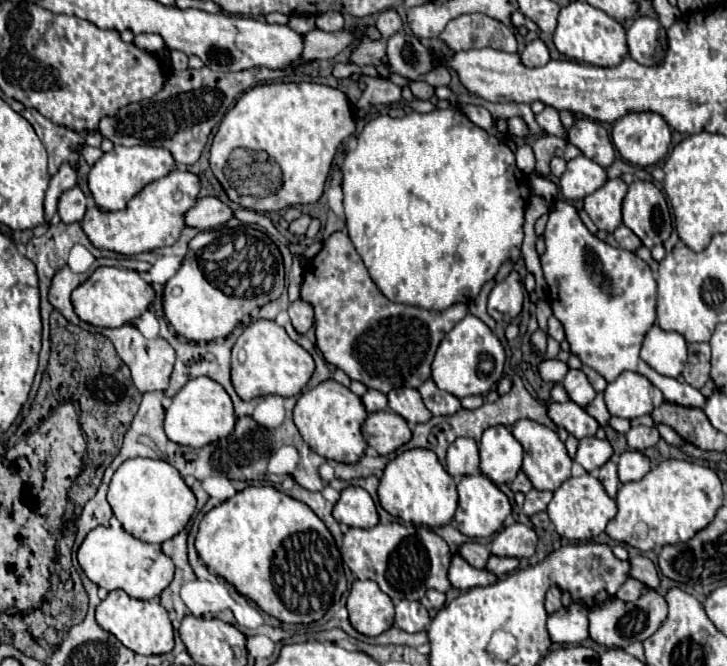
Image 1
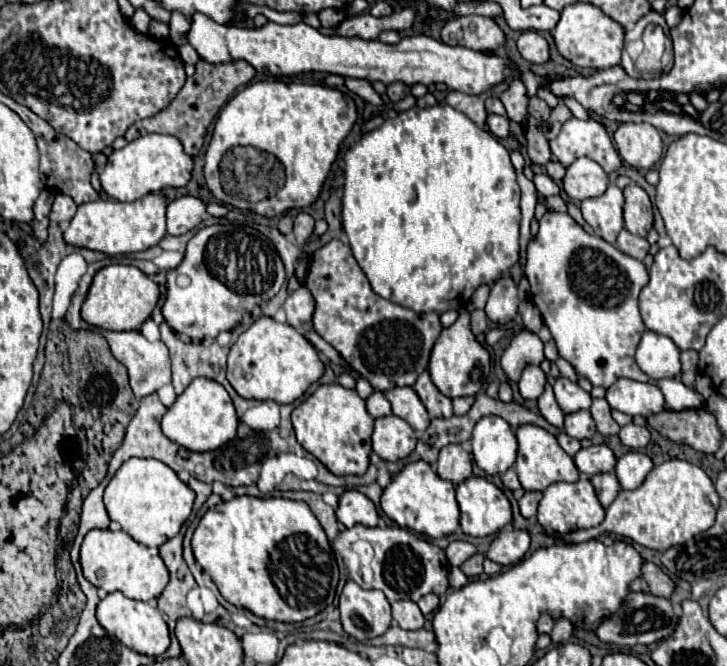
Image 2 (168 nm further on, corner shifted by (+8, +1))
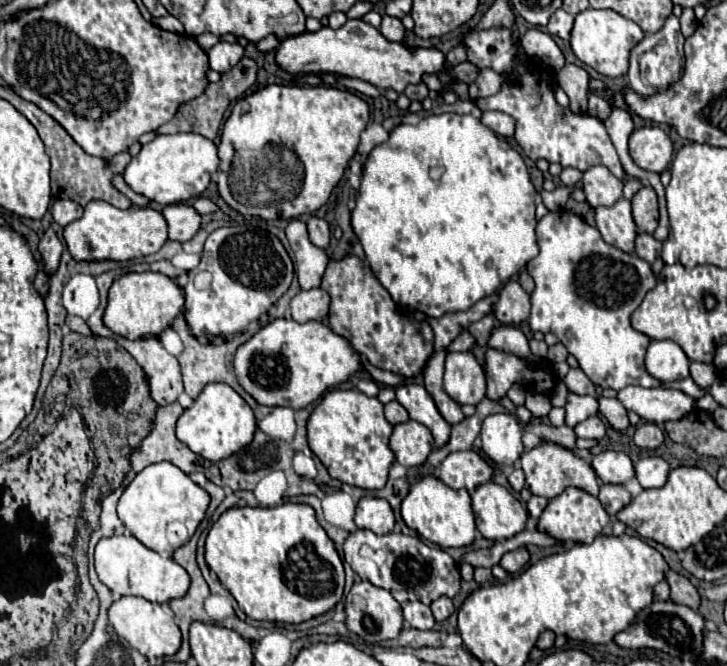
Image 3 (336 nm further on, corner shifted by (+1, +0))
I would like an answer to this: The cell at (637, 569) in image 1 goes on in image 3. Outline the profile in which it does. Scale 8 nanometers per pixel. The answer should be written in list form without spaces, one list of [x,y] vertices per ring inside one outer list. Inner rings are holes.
[[[668,571],[666,573],[666,581],[670,585],[670,599],[674,603],[682,603],[682,605],[688,605],[690,609],[698,609],[700,605],[700,595],[696,591],[696,587],[682,575],[674,573],[674,571]]]

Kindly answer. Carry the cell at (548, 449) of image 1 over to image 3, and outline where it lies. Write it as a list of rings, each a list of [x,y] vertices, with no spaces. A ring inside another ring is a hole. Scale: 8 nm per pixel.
[[[542,441],[538,447],[524,451],[520,463],[522,463],[524,475],[526,475],[526,487],[532,491],[532,495],[542,495],[542,497],[552,499],[552,497],[560,495],[566,487],[580,487],[592,495],[596,495],[600,489],[598,477],[594,475],[594,469],[590,467],[590,463],[586,463],[578,455],[574,455],[570,449],[566,449],[558,443],[552,443],[552,441]]]

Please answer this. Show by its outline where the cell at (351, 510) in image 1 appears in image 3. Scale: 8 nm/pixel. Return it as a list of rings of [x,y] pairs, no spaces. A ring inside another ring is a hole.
[[[362,497],[356,505],[354,523],[358,529],[370,529],[376,535],[384,535],[394,527],[394,513],[386,499]]]

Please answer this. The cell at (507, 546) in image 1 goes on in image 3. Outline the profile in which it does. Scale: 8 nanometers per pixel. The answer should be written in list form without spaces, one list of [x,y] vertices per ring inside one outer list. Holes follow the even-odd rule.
[[[520,547],[520,549],[514,549],[514,551],[504,553],[500,565],[502,565],[508,573],[518,573],[518,571],[528,563],[528,559],[530,559],[528,549],[526,549],[526,547]]]

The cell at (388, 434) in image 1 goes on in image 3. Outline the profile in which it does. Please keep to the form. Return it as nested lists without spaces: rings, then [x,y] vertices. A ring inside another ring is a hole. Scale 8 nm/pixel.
[[[416,421],[394,425],[390,435],[390,449],[396,455],[396,461],[404,467],[422,465],[432,451],[432,443],[434,439],[430,431]]]

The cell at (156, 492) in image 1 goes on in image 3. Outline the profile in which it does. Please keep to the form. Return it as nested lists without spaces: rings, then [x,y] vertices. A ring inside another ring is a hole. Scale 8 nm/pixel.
[[[160,461],[144,467],[132,483],[124,489],[117,504],[118,517],[123,523],[125,535],[132,535],[142,541],[148,549],[158,553],[174,551],[190,541],[194,531],[198,529],[204,513],[208,509],[210,497],[198,487],[186,473],[182,473],[172,463]]]

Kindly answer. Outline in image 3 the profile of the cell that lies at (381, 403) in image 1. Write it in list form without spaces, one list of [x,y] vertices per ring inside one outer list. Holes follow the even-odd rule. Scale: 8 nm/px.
[[[398,401],[386,403],[386,405],[384,405],[384,415],[386,415],[386,419],[388,419],[392,425],[398,425],[398,423],[408,421],[408,413],[406,413],[406,409],[404,409]]]

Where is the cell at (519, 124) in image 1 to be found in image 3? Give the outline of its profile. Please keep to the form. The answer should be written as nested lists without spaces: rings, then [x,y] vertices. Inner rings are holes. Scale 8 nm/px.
[[[486,111],[482,113],[482,119],[480,119],[486,127],[490,127],[494,133],[502,135],[502,137],[512,137],[514,135],[514,119],[506,113],[500,113],[500,111]]]

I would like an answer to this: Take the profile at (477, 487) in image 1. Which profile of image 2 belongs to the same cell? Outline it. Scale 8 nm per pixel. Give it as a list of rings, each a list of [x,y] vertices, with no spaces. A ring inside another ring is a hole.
[[[469,478],[457,486],[461,528],[465,534],[491,536],[513,522],[507,496],[485,478]]]

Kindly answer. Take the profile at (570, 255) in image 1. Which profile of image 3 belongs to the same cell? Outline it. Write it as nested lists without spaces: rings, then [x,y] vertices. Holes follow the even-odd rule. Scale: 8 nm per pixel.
[[[564,209],[550,211],[538,221],[536,239],[540,253],[528,261],[528,273],[536,283],[536,289],[530,295],[532,331],[554,333],[568,349],[568,353],[576,357],[580,369],[588,375],[588,379],[602,389],[610,387],[620,391],[628,385],[660,387],[662,383],[654,379],[644,367],[644,353],[650,339],[630,325],[630,315],[634,309],[642,303],[644,295],[656,287],[656,275],[652,273],[650,263],[634,253],[624,253],[618,247],[608,245],[602,235],[598,235],[596,227],[590,227],[582,217]]]

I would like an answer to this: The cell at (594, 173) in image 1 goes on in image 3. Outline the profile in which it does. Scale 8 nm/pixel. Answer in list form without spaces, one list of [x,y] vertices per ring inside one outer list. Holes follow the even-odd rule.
[[[594,165],[586,169],[582,175],[582,185],[584,185],[582,191],[586,195],[586,201],[592,207],[614,205],[622,197],[622,187],[624,187],[624,183],[602,165]]]

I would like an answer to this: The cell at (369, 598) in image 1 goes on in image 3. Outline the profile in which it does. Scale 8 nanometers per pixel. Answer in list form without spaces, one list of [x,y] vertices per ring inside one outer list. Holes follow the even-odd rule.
[[[356,579],[346,597],[346,627],[368,643],[380,643],[398,637],[402,629],[402,607],[390,591],[374,587],[368,581]]]

